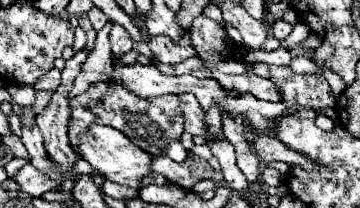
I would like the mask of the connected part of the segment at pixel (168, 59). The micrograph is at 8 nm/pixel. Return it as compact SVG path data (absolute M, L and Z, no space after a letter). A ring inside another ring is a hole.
M187 31L179 43L173 43L169 37L147 37L147 45L155 53L155 57L165 65L175 65L189 57L197 57L197 51Z

